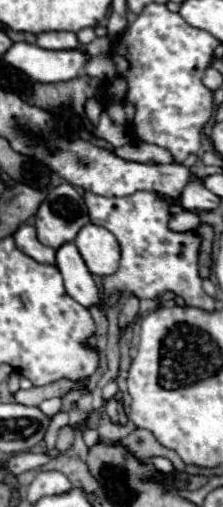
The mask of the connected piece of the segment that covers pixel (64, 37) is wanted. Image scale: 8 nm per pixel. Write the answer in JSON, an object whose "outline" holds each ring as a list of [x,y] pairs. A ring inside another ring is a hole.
{"outline":[[[70,31],[40,33],[36,35],[36,45],[42,49],[52,49],[52,51],[70,51],[70,49],[80,47],[76,33],[70,33]]]}

